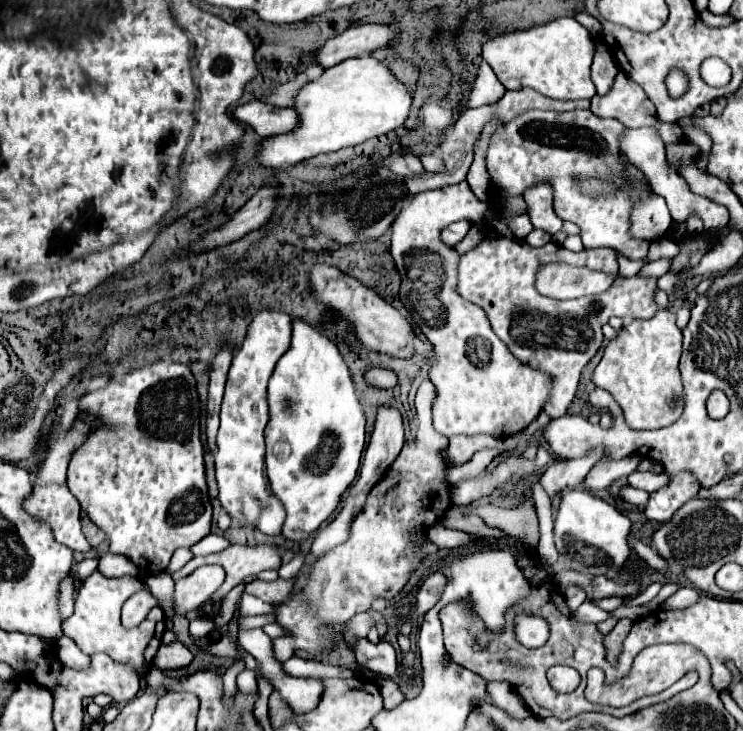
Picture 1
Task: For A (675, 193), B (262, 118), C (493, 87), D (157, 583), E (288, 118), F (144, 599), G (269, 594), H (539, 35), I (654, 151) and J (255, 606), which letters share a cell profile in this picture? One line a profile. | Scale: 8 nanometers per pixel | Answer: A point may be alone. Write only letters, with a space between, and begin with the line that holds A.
A I
B E
C
D
F
G
H
J

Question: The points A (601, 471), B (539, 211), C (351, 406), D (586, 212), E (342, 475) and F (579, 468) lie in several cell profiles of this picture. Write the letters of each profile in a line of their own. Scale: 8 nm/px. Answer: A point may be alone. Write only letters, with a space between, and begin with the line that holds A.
A
B
C E
D
F

